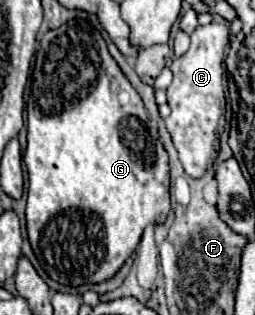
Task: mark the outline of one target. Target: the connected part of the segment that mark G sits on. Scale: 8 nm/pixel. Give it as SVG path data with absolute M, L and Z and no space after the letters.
M74 17L74 19L66 21L64 25L60 25L58 29L50 29L44 33L44 37L40 41L40 49L36 53L36 61L34 61L32 99L28 101L26 111L28 111L28 147L24 153L24 163L28 167L28 181L30 181L26 223L28 223L28 237L30 237L34 253L38 257L38 261L42 263L42 269L58 283L78 287L84 283L100 283L104 279L110 279L122 267L122 263L134 253L144 227L166 219L166 215L170 211L170 195L168 195L170 173L168 173L168 155L166 155L162 143L148 135L148 111L146 111L140 95L136 93L136 89L130 85L130 81L126 79L126 75L122 73L122 69L110 55L102 33L88 19Z

